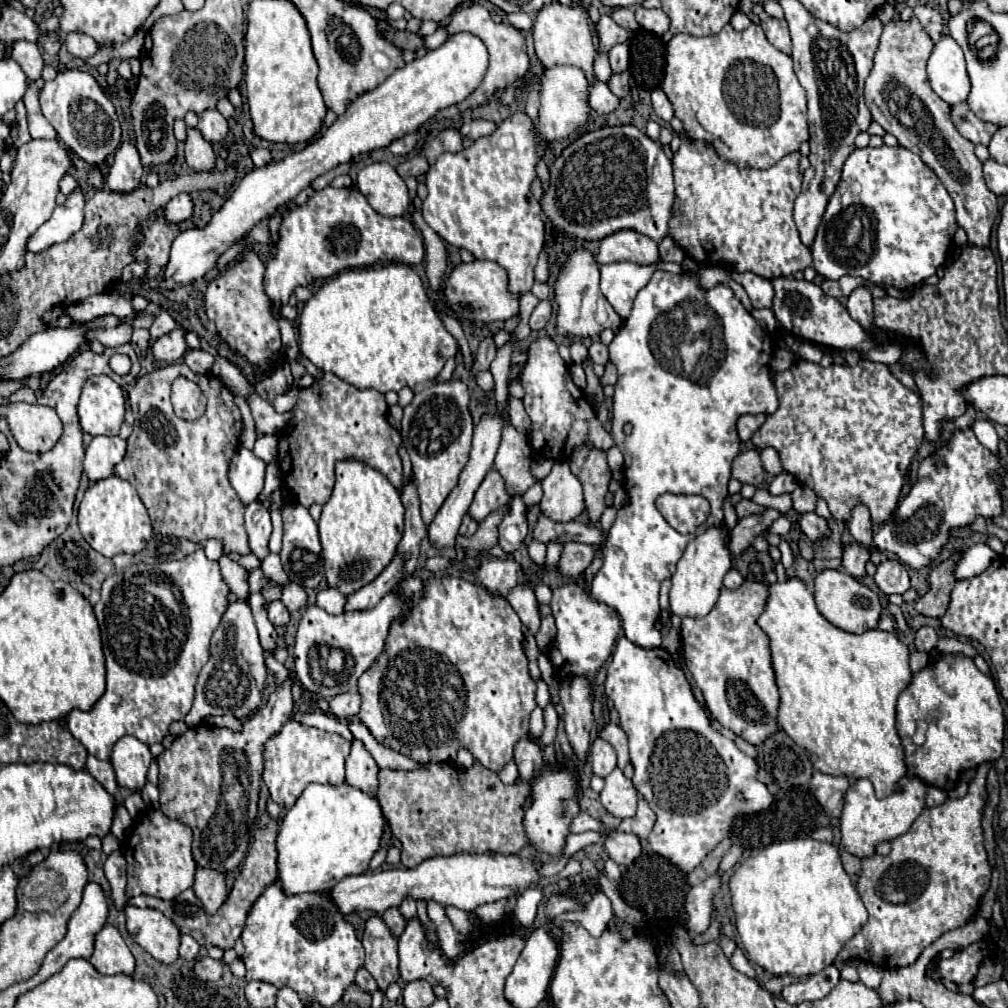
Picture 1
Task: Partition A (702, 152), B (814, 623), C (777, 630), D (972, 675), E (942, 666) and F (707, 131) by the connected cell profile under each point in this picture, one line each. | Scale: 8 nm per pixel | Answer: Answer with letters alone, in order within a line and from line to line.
A
B C
D E
F

